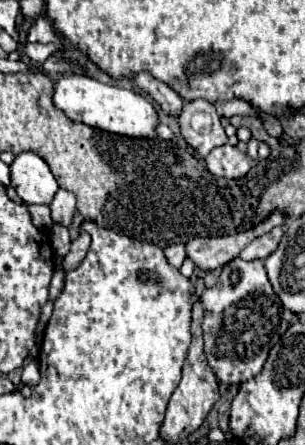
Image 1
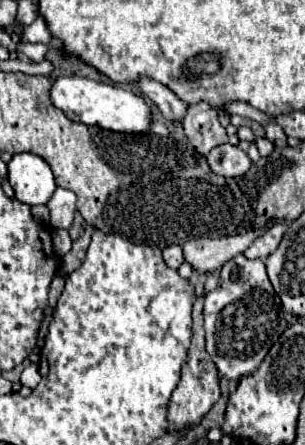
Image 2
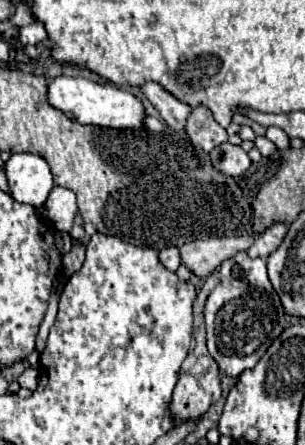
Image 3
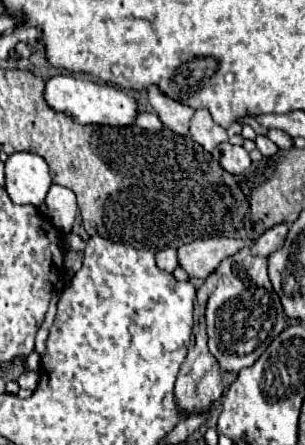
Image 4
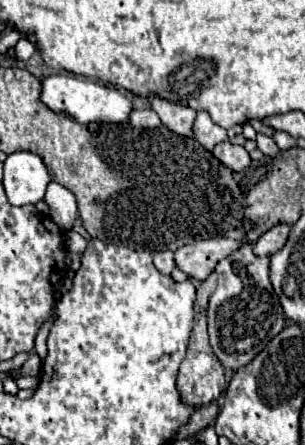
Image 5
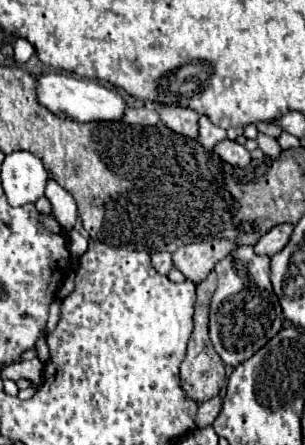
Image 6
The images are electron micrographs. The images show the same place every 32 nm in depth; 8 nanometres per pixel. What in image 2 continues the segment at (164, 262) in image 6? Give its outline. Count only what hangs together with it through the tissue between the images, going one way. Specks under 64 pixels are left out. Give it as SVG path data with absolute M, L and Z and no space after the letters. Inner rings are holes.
M178 244L164 248L164 250L162 250L162 256L164 256L164 262L166 262L170 268L178 268L178 266L184 262L182 246L178 246Z

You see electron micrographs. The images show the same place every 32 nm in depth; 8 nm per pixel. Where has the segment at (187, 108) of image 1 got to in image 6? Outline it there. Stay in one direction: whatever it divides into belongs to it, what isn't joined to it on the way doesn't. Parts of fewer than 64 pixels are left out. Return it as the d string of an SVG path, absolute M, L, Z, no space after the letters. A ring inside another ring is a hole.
M200 114L200 120L198 120L198 142L212 150L218 142L222 142L226 138L226 130L220 128L220 126L214 126L206 114Z

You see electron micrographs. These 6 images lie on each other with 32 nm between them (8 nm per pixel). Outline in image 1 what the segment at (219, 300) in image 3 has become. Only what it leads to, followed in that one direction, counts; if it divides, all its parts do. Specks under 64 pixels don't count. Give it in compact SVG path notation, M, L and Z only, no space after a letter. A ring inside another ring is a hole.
M240 258L230 260L214 288L204 290L204 354L216 380L224 386L242 384L262 372L272 346L288 328L288 320L282 316L280 298L274 294L262 260L244 262Z

